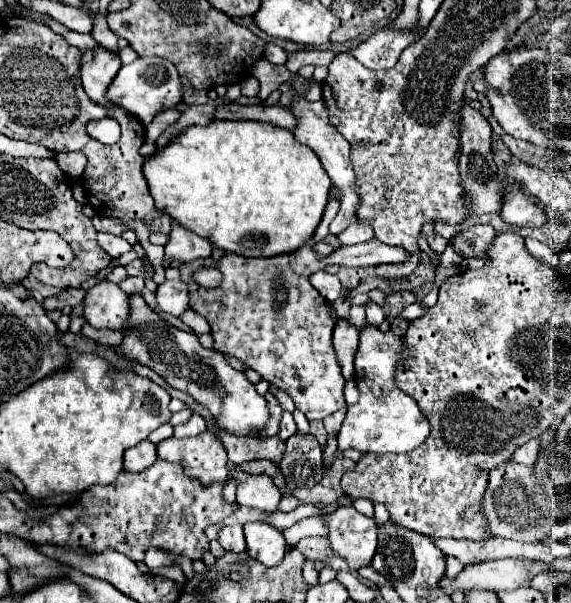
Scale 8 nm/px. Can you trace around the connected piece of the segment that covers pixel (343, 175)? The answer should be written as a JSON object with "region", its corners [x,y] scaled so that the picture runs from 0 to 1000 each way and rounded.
{"region":[[[517,161],[513,171],[510,171],[510,184],[513,184],[513,191],[517,191],[520,201],[524,201],[524,207],[520,207],[520,214],[513,217],[513,224],[520,227],[520,234],[527,234],[531,240],[545,244],[545,247],[555,254],[555,260],[562,264],[562,270],[566,270],[573,290],[580,294],[583,310],[590,310],[590,313],[597,317],[597,330],[594,330],[597,343],[594,343],[594,353],[590,353],[590,360],[587,360],[587,363],[580,367],[580,373],[576,373],[576,383],[580,383],[583,390],[590,390],[590,386],[597,386],[601,380],[608,380],[615,370],[625,367],[629,320],[625,320],[625,307],[622,307],[622,303],[625,303],[622,280],[618,280],[618,270],[615,270],[615,257],[611,257],[615,240],[611,240],[611,234],[608,234],[583,207],[576,207],[576,191],[573,191],[573,181],[569,181],[569,171],[566,171],[566,167],[541,171],[541,167],[534,167],[531,161]]]}

